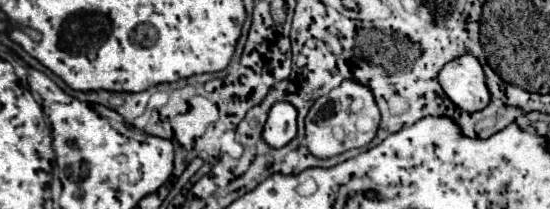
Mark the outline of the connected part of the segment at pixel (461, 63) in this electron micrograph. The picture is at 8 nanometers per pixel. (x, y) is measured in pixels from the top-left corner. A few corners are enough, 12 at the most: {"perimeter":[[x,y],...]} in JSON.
{"perimeter":[[474,55],[444,65],[438,81],[464,111],[490,103],[486,75]]}

